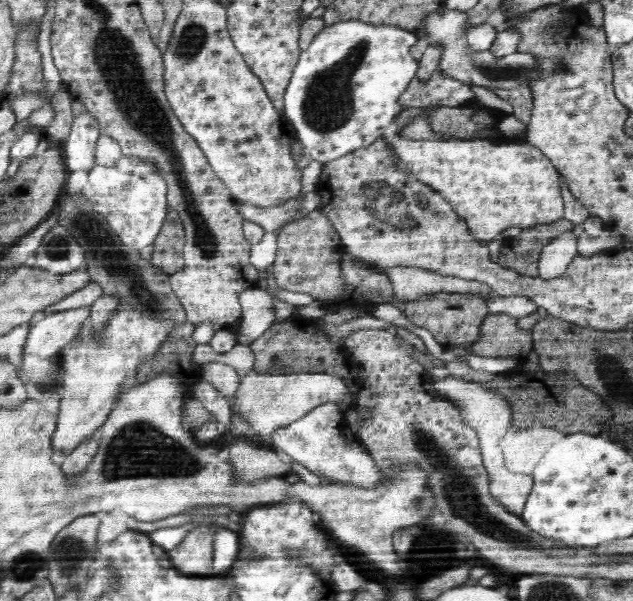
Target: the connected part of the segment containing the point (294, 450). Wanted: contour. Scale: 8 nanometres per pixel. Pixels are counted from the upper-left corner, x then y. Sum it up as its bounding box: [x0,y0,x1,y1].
[268,401,382,488]

